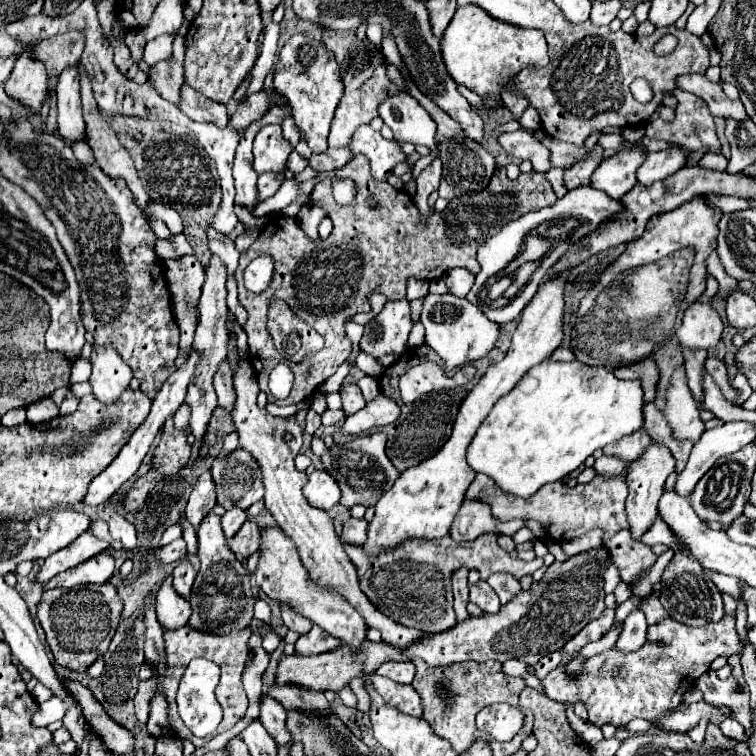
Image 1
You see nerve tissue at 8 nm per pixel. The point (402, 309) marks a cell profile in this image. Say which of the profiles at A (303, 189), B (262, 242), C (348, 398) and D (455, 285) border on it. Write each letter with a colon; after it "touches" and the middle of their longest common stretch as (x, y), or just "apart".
A: apart
B: touches (396, 299)
C: apart
D: apart

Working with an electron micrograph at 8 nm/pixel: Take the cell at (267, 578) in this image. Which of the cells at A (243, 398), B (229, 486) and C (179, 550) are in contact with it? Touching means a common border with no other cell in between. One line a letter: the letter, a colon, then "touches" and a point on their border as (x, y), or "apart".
A: touches (320, 585)
B: apart
C: apart

